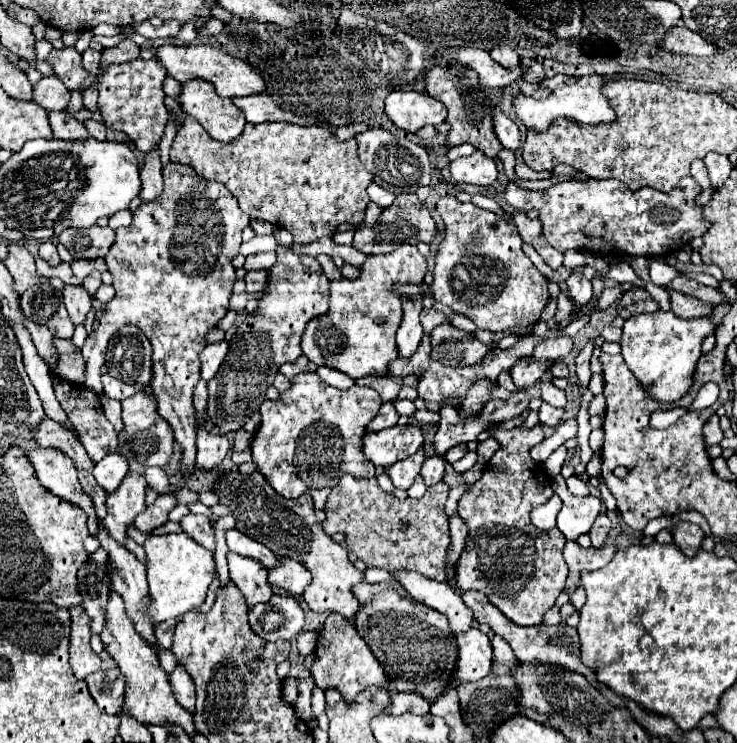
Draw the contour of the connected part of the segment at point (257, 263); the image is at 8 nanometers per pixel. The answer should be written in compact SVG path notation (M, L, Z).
M258 253L258 255L246 257L244 269L246 271L260 271L260 269L268 269L272 263L276 263L276 253Z

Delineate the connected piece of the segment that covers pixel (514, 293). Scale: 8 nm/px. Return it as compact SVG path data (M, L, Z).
M456 197L438 199L436 209L446 223L446 239L440 243L440 249L436 255L436 267L434 267L434 281L430 285L436 301L472 319L480 329L488 329L492 333L510 331L520 325L538 323L540 313L550 299L548 281L522 251L522 239L516 227L502 221L492 211L480 209L474 203L462 203Z

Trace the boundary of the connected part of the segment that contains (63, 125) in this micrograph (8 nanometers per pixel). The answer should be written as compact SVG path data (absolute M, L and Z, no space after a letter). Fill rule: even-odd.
M60 111L60 113L50 113L48 117L50 117L54 137L58 139L86 139L88 137L84 123L76 121L70 113Z

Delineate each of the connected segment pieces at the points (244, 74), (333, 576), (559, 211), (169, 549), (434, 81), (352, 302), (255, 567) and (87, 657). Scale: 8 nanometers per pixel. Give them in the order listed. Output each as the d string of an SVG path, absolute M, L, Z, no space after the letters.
M166 43L158 47L158 57L156 57L166 69L168 75L178 79L180 83L186 83L190 79L204 79L216 87L216 93L220 97L248 97L256 93L266 91L266 79L260 69L252 67L248 61L242 61L238 57L232 57L212 45L172 45Z
M238 471L220 475L214 491L220 495L220 503L232 509L238 531L256 539L258 543L264 543L278 557L290 557L294 561L300 561L312 573L312 583L302 595L310 611L340 613L344 619L354 621L356 613L360 611L360 603L352 595L352 587L364 581L364 573L360 573L350 563L348 551L334 543L322 531L322 523L316 523L310 495L302 495L298 501L288 501L280 497L274 489L270 489L264 477L256 471L250 475L242 475Z
M684 177L678 181L676 189L662 193L652 187L642 187L630 191L618 179L584 179L584 181L564 181L546 191L528 191L516 183L506 187L506 203L516 211L536 209L544 225L546 241L558 249L578 249L590 253L612 253L628 257L654 257L654 255L676 255L694 237L702 237L710 221L702 219L702 207L696 205L696 197L702 187L694 177Z
M186 533L174 535L152 535L144 543L148 555L148 587L150 587L150 607L148 615L156 621L180 619L184 613L198 609L206 601L206 591L216 575L214 553L200 547Z
M434 67L428 71L426 79L426 93L438 101L442 101L448 109L448 123L450 123L450 131L448 131L448 137L446 137L446 147L452 149L452 147L458 147L462 143L470 143L474 145L476 149L484 151L486 157L496 157L502 147L500 147L500 141L494 133L494 125L492 125L492 111L496 111L496 103L492 103L486 95L480 95L482 93L482 87L476 79L450 79L450 69L448 71L440 71L440 67Z
M400 245L396 251L386 253L386 255L368 255L364 265L360 267L360 275L356 279L340 279L340 281L330 283L330 309L324 317L324 325L320 323L318 317L306 325L306 331L302 335L302 353L312 363L332 367L336 371L346 373L352 379L360 379L366 375L386 377L388 365L398 357L396 331L404 317L404 309L400 307L402 295L396 293L392 285L422 283L426 271L428 271L428 263L414 245Z
M228 553L230 579L240 589L246 605L252 609L256 603L268 603L274 591L266 583L266 567L250 557Z
M80 605L70 607L70 665L78 679L100 669L102 659L90 647L90 617Z

